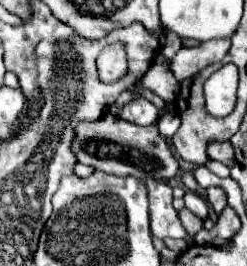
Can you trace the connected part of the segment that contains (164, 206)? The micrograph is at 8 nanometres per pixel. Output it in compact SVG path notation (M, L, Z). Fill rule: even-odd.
M147 180L149 190L149 216L151 216L151 234L155 238L181 238L185 242L193 242L187 230L181 226L177 210L173 208L173 190L165 182Z

